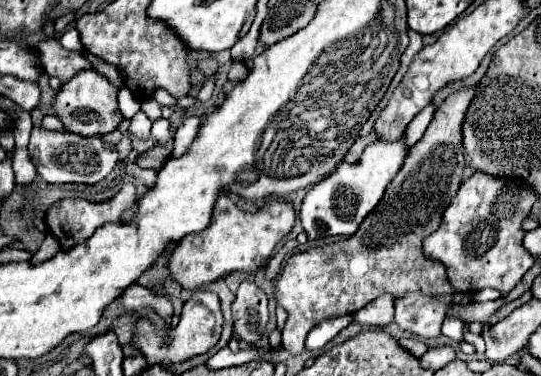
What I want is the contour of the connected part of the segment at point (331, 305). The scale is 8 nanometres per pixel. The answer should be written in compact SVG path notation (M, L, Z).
M476 84L454 92L440 104L424 136L410 148L404 166L390 182L390 188L386 188L378 208L366 216L354 236L298 252L288 258L274 280L274 300L288 312L288 320L282 330L282 346L286 352L294 356L302 354L306 334L316 324L352 314L382 294L402 298L408 292L430 296L454 292L446 278L444 264L428 258L422 252L422 242L438 230L446 206L460 188L462 170L466 168L462 124L474 96Z

